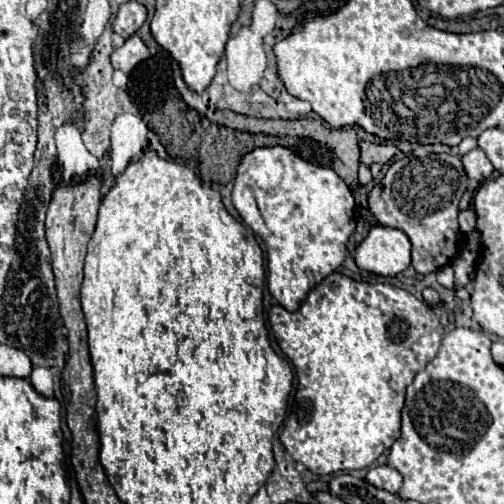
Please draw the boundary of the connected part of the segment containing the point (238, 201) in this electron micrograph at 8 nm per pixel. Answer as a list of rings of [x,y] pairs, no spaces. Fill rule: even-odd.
[[[259,147],[241,159],[235,175],[233,205],[243,221],[263,239],[269,267],[267,287],[277,303],[287,311],[297,311],[307,293],[343,263],[347,253],[345,245],[355,231],[355,199],[345,181],[333,167],[313,165],[287,147]]]

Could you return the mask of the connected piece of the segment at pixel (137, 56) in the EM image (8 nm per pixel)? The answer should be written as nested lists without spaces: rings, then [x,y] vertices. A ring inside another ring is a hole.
[[[131,35],[125,45],[113,49],[111,53],[111,63],[115,69],[121,69],[123,73],[131,73],[137,63],[145,61],[149,57],[147,45],[141,41],[139,35]]]

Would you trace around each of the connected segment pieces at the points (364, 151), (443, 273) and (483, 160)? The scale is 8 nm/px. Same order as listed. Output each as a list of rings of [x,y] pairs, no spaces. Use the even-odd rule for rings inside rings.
[[[361,141],[361,163],[365,165],[373,165],[373,163],[381,163],[385,165],[387,161],[391,161],[399,149],[393,143],[369,143],[369,141]]]
[[[445,265],[437,271],[437,281],[439,285],[447,287],[449,291],[455,291],[455,275],[453,275],[453,267],[451,265]]]
[[[473,149],[469,153],[465,153],[461,157],[463,161],[463,167],[465,167],[465,173],[469,179],[473,181],[487,181],[493,177],[493,163],[485,157],[485,151],[483,149]]]

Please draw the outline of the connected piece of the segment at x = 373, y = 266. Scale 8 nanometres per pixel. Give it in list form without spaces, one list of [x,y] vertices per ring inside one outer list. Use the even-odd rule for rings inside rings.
[[[377,225],[355,249],[355,263],[381,277],[399,275],[411,265],[409,237],[399,229]]]

